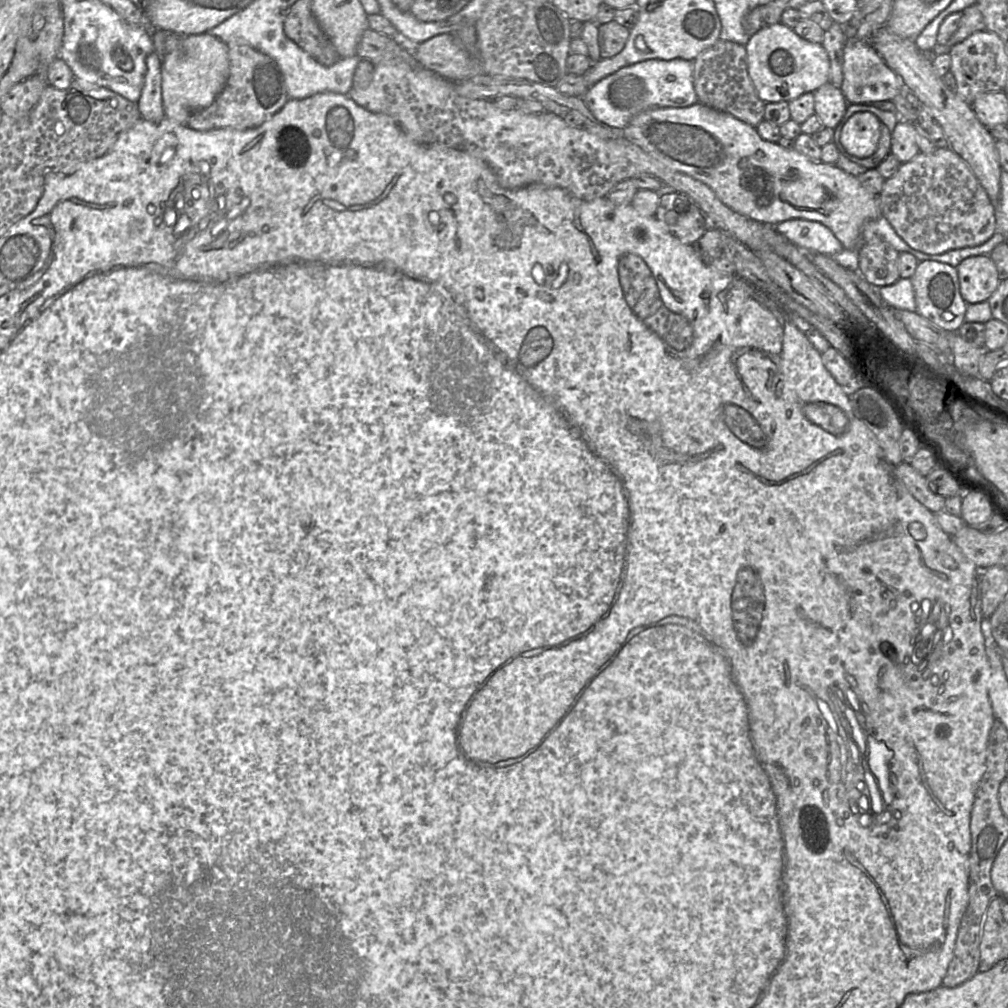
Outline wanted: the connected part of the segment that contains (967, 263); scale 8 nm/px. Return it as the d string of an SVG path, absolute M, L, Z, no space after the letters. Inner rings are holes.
M990 255L970 256L956 267L960 292L967 304L988 301L1000 283Z

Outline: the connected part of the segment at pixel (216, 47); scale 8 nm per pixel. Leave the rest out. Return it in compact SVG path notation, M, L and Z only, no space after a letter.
M208 34L189 35L161 61L161 94L165 116L186 125L193 113L209 107L221 93L229 76L227 44Z

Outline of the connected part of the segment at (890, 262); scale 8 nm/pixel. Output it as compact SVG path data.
M881 239L861 242L858 255L858 272L869 283L882 287L899 280L900 253L887 242Z

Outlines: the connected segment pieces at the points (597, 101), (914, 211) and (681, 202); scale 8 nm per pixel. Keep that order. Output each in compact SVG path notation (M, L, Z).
M640 61L622 67L596 82L581 98L597 121L624 129L634 116L643 111L662 107L688 107L698 102L693 85L693 61Z
M950 147L937 149L934 153L920 152L913 159L902 163L897 172L886 179L879 194L882 215L889 221L896 233L913 249L925 254L942 254L950 250L979 246L989 240L996 232L995 207L987 192L969 168L968 164Z
M663 187L659 197L655 217L666 223L670 232L682 243L693 245L711 227L688 194Z

